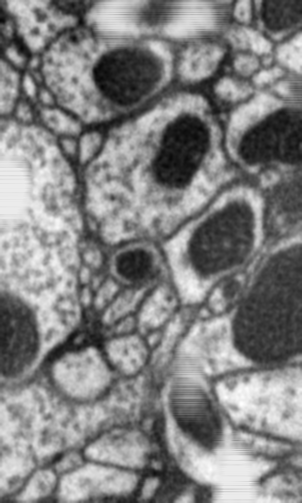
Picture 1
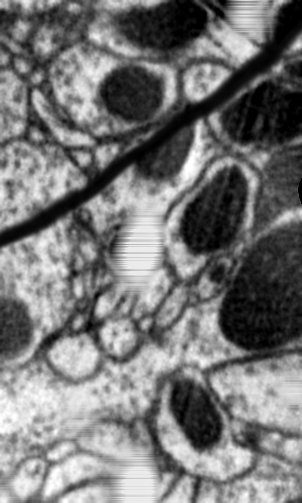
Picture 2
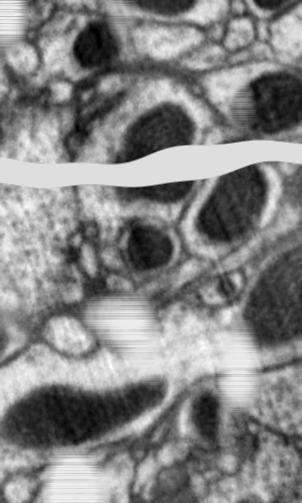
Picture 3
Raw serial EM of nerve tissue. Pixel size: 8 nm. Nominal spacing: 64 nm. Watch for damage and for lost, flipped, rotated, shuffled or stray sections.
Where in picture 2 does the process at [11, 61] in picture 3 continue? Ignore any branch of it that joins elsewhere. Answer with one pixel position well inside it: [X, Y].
[45, 109]

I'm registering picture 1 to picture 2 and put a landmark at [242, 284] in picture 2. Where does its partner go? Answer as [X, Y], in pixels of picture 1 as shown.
[255, 301]

